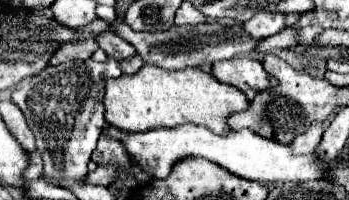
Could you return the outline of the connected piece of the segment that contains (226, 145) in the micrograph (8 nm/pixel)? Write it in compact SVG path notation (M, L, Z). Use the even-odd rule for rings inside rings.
M183 124L175 128L153 128L151 132L121 132L121 128L105 126L105 134L123 142L129 158L151 178L167 178L171 168L183 158L205 158L225 170L231 170L235 176L245 180L255 180L261 184L267 182L307 182L325 176L325 166L315 154L293 154L287 144L267 140L251 130L231 130L227 136L217 136L209 128L197 124Z

